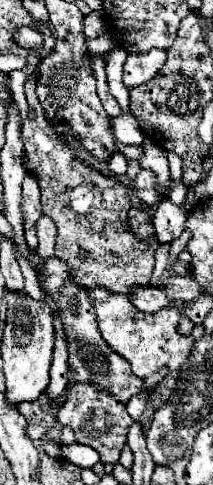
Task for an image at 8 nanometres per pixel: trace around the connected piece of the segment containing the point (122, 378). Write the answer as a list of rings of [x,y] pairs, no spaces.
[[[49,257],[49,259],[45,261],[45,267],[43,267],[43,277],[45,277],[43,283],[41,283],[43,291],[53,293],[57,305],[61,307],[61,319],[63,319],[63,323],[65,323],[67,349],[69,349],[69,365],[71,365],[71,369],[73,369],[73,371],[69,373],[69,381],[71,381],[71,383],[81,383],[81,381],[97,383],[99,389],[111,391],[111,395],[113,395],[117,401],[123,401],[123,403],[127,403],[133,395],[141,393],[141,391],[143,391],[143,381],[141,381],[139,377],[135,377],[135,375],[131,373],[129,363],[127,363],[121,355],[117,355],[117,353],[101,339],[101,333],[99,333],[99,329],[97,329],[97,317],[95,317],[95,311],[93,311],[93,305],[91,305],[91,299],[89,299],[87,291],[81,289],[75,281],[67,281],[67,277],[69,277],[69,265],[67,265],[65,261],[59,261],[57,257]]]

